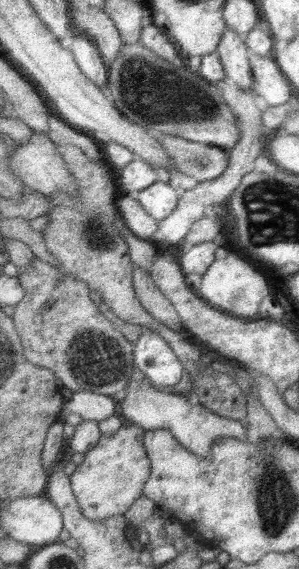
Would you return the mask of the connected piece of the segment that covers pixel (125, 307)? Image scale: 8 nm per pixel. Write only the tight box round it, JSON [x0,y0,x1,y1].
[42,146,246,420]

